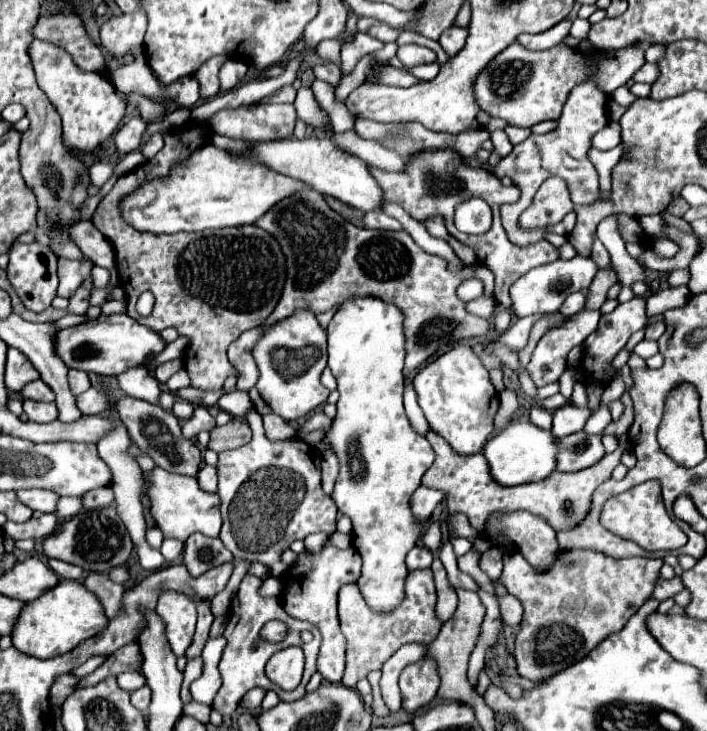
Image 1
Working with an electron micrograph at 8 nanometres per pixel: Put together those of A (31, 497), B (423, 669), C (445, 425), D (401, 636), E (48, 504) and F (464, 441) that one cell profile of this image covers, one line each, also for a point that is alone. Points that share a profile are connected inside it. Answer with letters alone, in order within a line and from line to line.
A E
B
C F
D

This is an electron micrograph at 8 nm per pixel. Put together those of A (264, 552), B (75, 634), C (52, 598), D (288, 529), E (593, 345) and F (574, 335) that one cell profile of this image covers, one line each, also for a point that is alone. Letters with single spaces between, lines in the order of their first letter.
A D
B C
E
F

